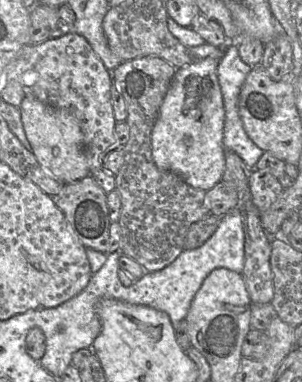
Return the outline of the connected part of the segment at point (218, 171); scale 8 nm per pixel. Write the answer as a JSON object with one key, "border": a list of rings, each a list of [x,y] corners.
{"border":[[[208,56],[176,68],[152,129],[152,157],[156,166],[162,171],[177,174],[191,187],[205,192],[222,181],[225,169],[226,150],[223,145],[225,110],[217,77],[220,59]]]}

